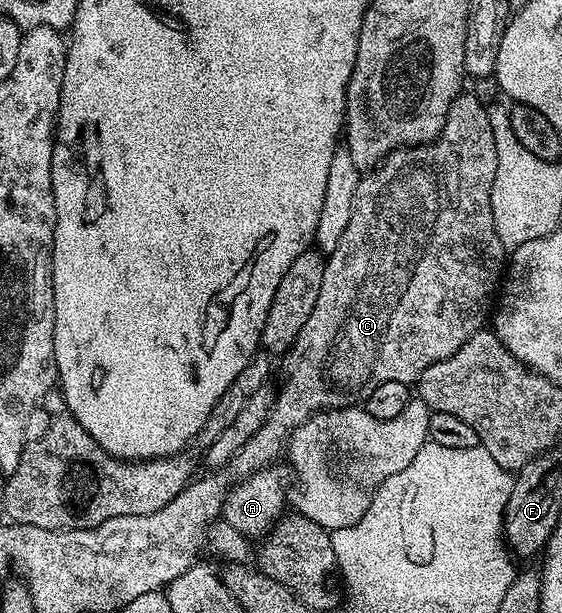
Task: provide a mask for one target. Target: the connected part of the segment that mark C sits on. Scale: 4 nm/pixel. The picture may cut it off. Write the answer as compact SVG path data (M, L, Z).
M463 91L452 103L452 107L446 116L446 122L442 128L442 134L431 141L428 145L411 145L405 149L392 151L382 160L381 165L369 170L359 180L356 187L356 195L352 199L352 219L348 219L348 227L344 227L344 235L340 235L340 243L336 243L336 251L332 251L326 257L324 267L324 283L320 283L320 299L316 299L316 307L312 307L312 315L308 315L308 323L300 331L300 335L294 340L294 346L289 353L285 354L286 382L276 389L274 406L268 415L268 419L240 447L240 451L233 457L228 466L228 472L234 479L251 477L260 469L269 469L275 464L278 456L285 454L288 449L290 436L294 429L304 424L313 413L320 413L327 409L344 409L359 404L380 383L404 383L413 386L418 376L432 363L448 359L468 343L468 339L474 333L478 333L487 324L492 313L491 298L499 292L500 282L504 277L504 266L508 261L507 246L500 243L500 235L496 235L496 227L492 219L492 183L496 179L496 135L492 135L492 123L490 122L490 109L482 106L469 91Z

